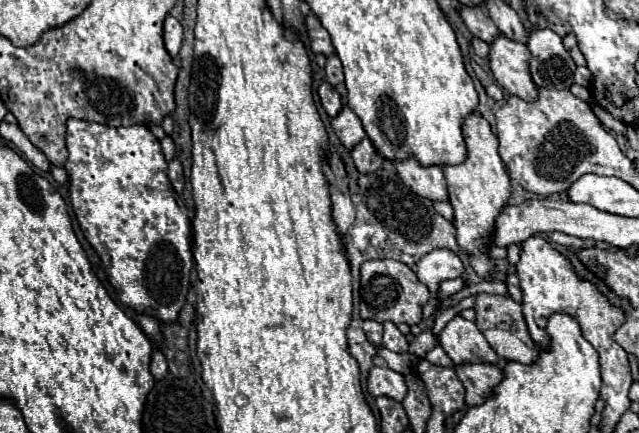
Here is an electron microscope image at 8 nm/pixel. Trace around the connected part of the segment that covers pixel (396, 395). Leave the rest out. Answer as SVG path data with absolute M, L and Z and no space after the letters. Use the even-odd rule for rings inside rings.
M374 366L368 374L368 392L376 398L376 396L388 396L396 402L402 402L406 396L406 382L402 378L402 374L390 370L390 368L382 368L382 366Z

